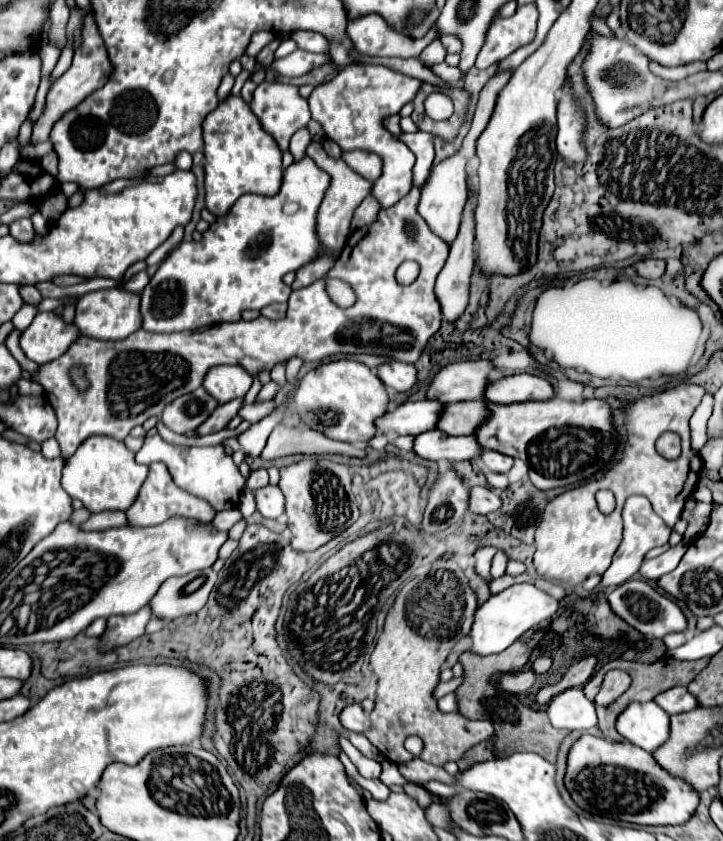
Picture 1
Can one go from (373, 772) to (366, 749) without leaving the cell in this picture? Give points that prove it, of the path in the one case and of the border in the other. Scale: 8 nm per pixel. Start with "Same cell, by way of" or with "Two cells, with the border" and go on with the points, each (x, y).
Two cells, with the border (346, 734), (347, 739), (362, 754), (364, 754), (364, 756), (366, 756)

